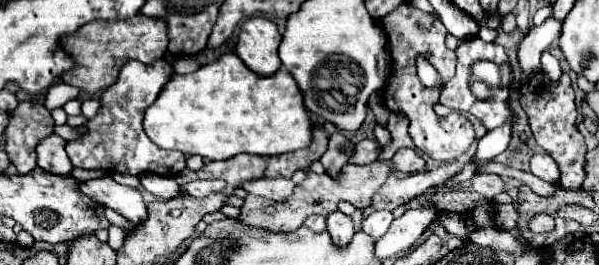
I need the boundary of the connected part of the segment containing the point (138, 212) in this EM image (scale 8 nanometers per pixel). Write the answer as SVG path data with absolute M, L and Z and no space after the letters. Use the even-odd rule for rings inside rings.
M111 176L77 182L77 190L89 196L93 202L113 208L115 212L125 216L135 226L147 216L147 206L143 202L141 192L137 188L117 184Z

